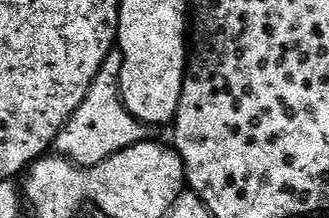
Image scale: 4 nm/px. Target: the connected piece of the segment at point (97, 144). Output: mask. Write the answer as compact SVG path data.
M115 46L107 54L99 74L95 74L95 82L91 82L87 98L83 98L83 102L69 116L69 121L62 126L55 141L56 155L65 157L81 168L94 168L99 162L111 158L111 154L127 146L135 146L150 135L150 125L136 120L121 101L122 66L123 54Z

